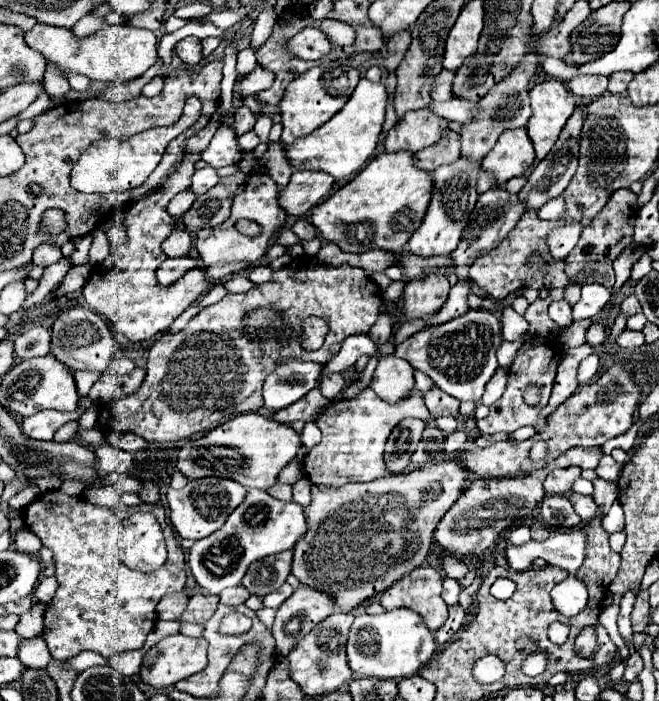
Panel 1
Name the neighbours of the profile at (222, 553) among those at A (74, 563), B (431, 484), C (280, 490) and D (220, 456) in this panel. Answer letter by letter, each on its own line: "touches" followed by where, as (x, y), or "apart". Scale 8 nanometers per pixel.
A: touches (186, 558)
B: touches (306, 529)
C: touches (277, 498)
D: touches (258, 488)

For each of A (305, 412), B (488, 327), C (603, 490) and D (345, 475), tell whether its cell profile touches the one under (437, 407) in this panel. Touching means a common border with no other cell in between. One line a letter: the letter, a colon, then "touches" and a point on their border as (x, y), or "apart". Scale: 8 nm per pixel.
A: apart
B: touches (447, 393)
C: apart
D: touches (426, 407)

